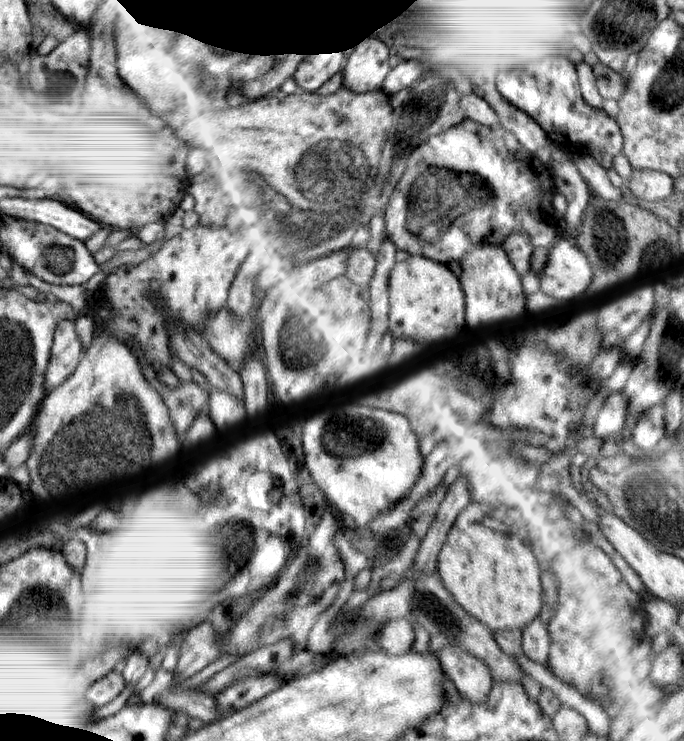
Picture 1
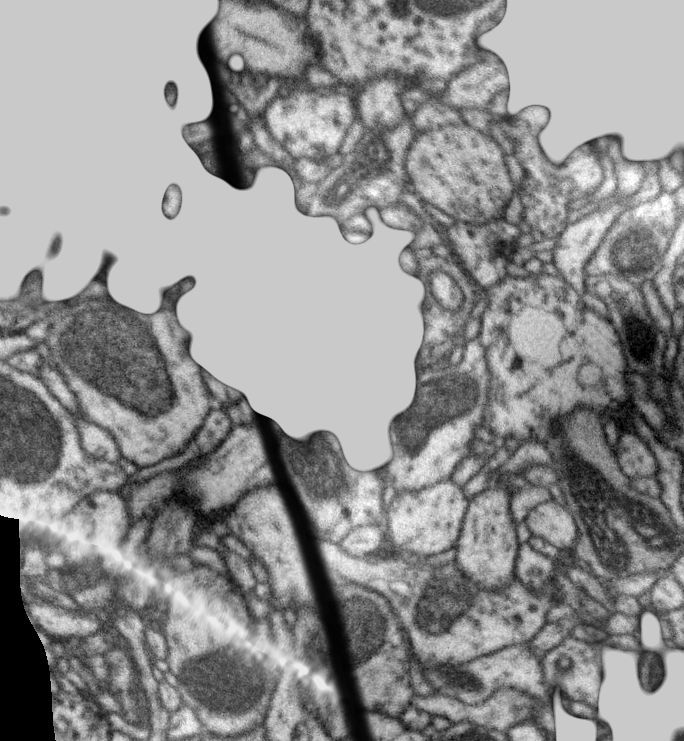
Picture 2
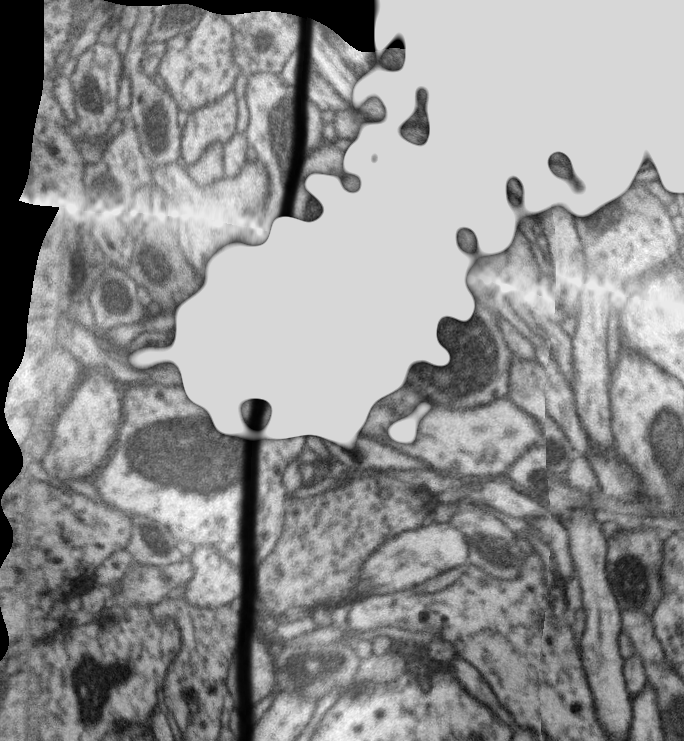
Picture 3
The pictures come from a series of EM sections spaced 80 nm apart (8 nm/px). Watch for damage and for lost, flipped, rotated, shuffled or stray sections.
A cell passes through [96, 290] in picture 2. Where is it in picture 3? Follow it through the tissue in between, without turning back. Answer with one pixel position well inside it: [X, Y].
[636, 556]

